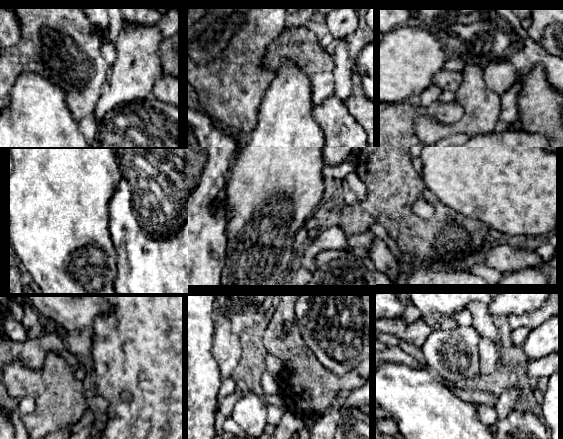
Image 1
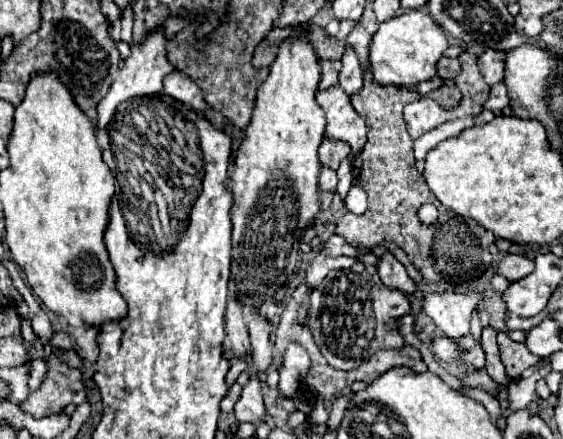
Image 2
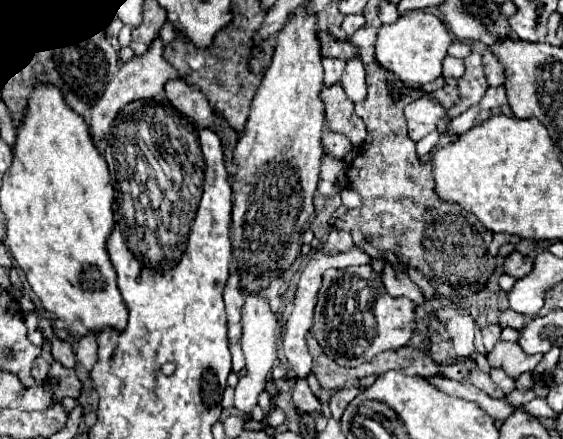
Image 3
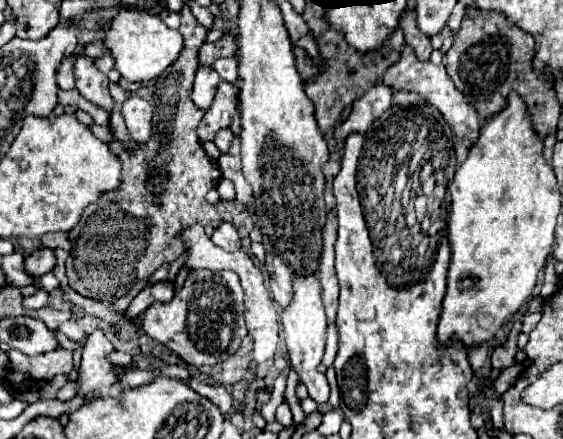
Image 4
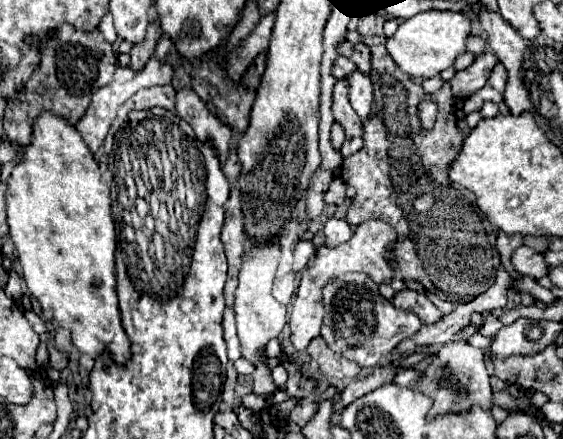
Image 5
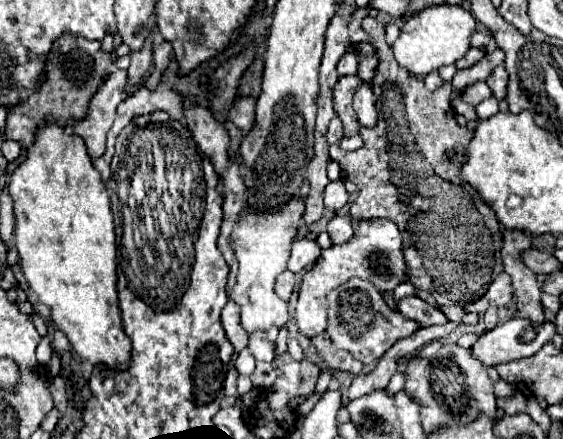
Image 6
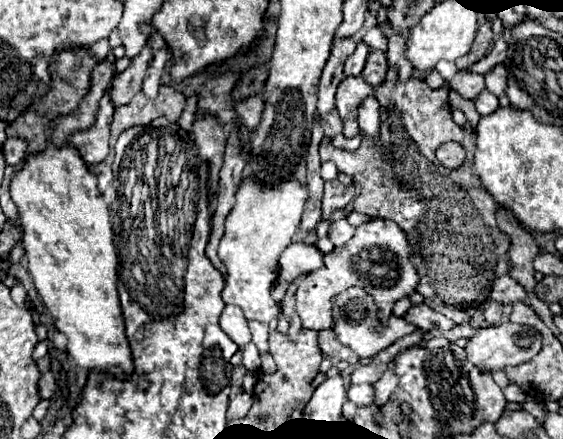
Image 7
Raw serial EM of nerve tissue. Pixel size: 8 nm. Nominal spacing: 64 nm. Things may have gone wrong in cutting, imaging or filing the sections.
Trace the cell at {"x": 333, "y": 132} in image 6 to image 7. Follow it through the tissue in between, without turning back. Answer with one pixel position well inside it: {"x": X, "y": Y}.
{"x": 333, "y": 126}

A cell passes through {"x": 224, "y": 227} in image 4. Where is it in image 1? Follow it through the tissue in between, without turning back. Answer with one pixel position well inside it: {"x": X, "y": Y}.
{"x": 332, "y": 238}

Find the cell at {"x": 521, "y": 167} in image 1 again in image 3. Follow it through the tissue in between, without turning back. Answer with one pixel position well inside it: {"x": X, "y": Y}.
{"x": 506, "y": 172}

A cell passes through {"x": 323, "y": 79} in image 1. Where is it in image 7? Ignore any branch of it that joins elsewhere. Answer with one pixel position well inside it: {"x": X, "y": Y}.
{"x": 355, "y": 65}

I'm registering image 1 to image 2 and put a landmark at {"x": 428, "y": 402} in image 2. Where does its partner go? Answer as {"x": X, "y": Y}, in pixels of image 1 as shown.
{"x": 422, "y": 404}

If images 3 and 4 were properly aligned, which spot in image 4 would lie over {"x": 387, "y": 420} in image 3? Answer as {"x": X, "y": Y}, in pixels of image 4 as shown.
{"x": 175, "y": 420}

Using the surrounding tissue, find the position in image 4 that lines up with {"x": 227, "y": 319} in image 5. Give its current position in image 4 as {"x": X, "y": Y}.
{"x": 335, "y": 319}

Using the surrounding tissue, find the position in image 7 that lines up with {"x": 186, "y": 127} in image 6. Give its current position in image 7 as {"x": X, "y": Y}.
{"x": 187, "y": 124}

